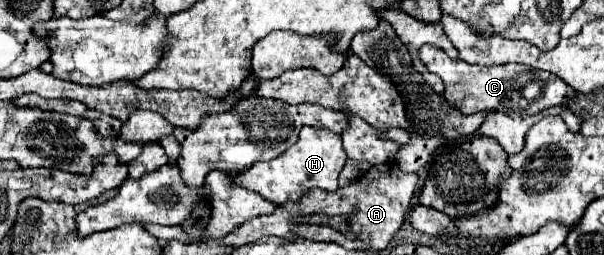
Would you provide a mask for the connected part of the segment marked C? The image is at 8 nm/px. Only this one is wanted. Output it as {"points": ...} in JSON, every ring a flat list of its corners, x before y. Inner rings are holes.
{"points":[[424,45,420,49,420,59,424,61,424,65,428,65,432,73,436,73,444,81,444,97,466,115,478,111,502,111,510,117,526,117,554,105,568,105,576,97,576,91,560,77,518,63,492,67,470,65,460,59,450,59,444,51,432,45]]}

